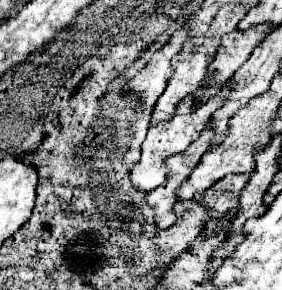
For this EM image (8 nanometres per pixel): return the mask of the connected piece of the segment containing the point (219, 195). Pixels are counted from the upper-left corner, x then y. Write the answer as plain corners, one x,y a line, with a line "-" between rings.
251,173
227,175
227,177
219,179
219,183
215,183
215,187
209,187
209,191
205,191
205,201
209,207
209,219
221,217
225,213
235,213
239,209
239,193
245,187
249,175

